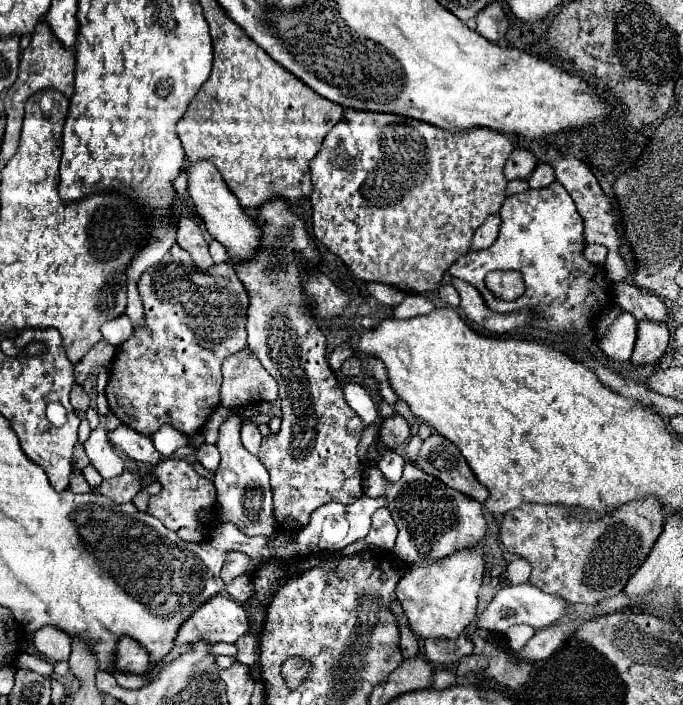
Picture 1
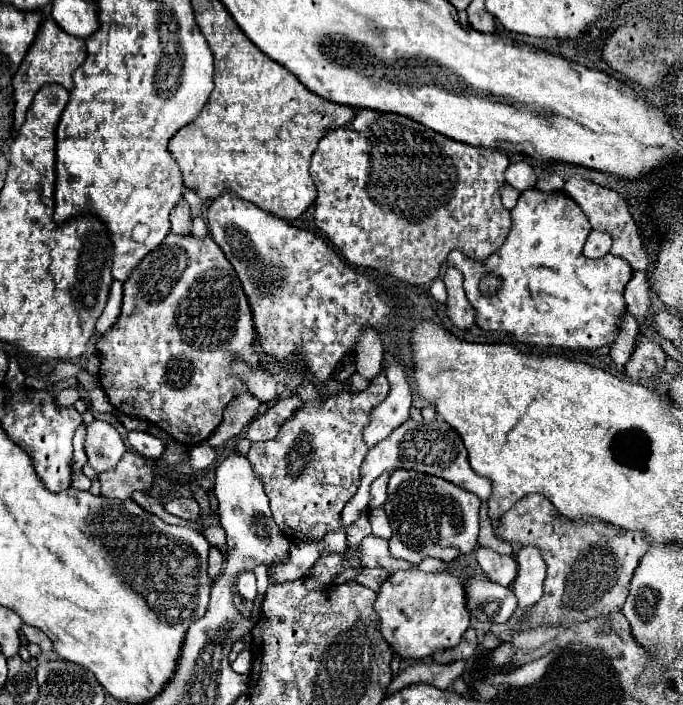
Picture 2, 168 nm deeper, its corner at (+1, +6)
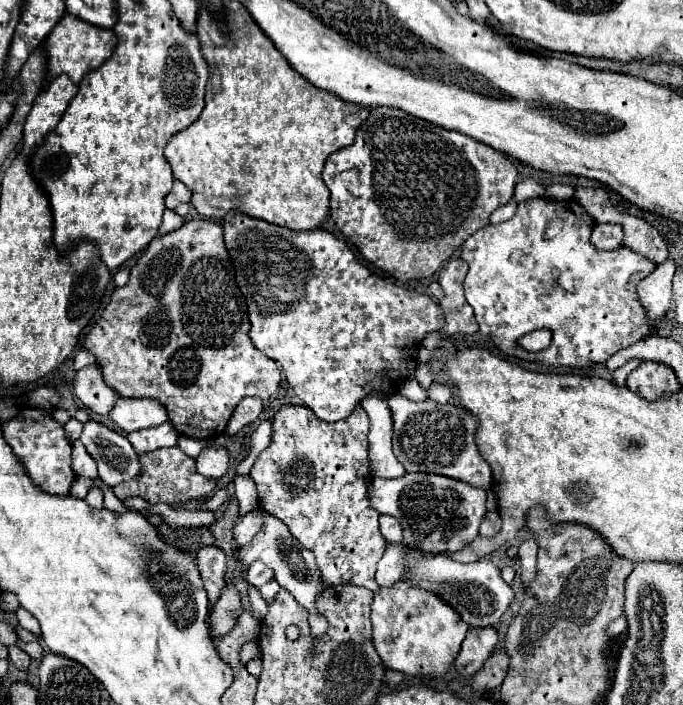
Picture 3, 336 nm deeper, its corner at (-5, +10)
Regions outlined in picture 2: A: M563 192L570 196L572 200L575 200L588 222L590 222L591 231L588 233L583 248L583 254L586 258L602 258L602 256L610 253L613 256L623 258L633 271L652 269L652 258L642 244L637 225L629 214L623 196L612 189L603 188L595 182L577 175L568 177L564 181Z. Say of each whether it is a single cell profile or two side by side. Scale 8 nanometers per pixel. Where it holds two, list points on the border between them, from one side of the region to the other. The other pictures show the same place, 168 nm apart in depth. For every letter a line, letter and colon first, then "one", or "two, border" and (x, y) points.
A: two, border (591, 229), (605, 231), (609, 235), (612, 240), (609, 252)

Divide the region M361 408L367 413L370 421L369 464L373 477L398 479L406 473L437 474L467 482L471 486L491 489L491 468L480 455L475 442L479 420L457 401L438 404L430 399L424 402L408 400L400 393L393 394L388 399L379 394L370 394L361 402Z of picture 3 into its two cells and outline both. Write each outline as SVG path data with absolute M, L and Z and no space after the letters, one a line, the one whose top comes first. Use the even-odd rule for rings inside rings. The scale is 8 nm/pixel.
M400 393L389 396L387 400L393 422L393 451L407 473L437 474L491 489L491 468L475 442L479 420L466 408L457 401L446 404L430 399L415 402Z
M370 394L361 402L361 408L367 413L370 421L369 464L373 477L398 479L407 472L393 451L393 422L387 402L382 395Z

